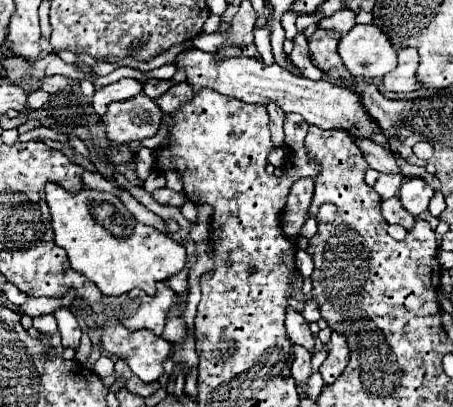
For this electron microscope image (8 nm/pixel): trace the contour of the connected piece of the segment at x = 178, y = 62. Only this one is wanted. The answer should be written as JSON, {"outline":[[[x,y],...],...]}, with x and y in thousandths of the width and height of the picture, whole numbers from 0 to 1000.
{"outline":[[[415,120],[397,135],[384,140],[380,150],[389,160],[389,170],[406,170],[411,174],[411,199],[433,219],[442,224],[446,214],[450,219],[472,219],[481,229],[494,229],[494,233],[508,233],[508,238],[521,238],[539,253],[578,253],[587,258],[592,248],[605,248],[609,258],[623,263],[627,278],[662,278],[680,307],[698,307],[706,317],[755,317],[764,327],[773,327],[781,342],[817,342],[826,351],[848,351],[852,337],[843,332],[843,322],[826,307],[826,297],[808,283],[804,263],[795,258],[795,238],[777,224],[777,219],[764,219],[764,214],[746,214],[728,199],[684,199],[684,194],[671,194],[671,189],[653,189],[645,184],[640,174],[623,170],[618,160],[596,160],[596,165],[583,165],[574,145],[556,145],[556,140],[481,140],[481,130],[455,130],[455,125],[442,125],[442,120]]]}

